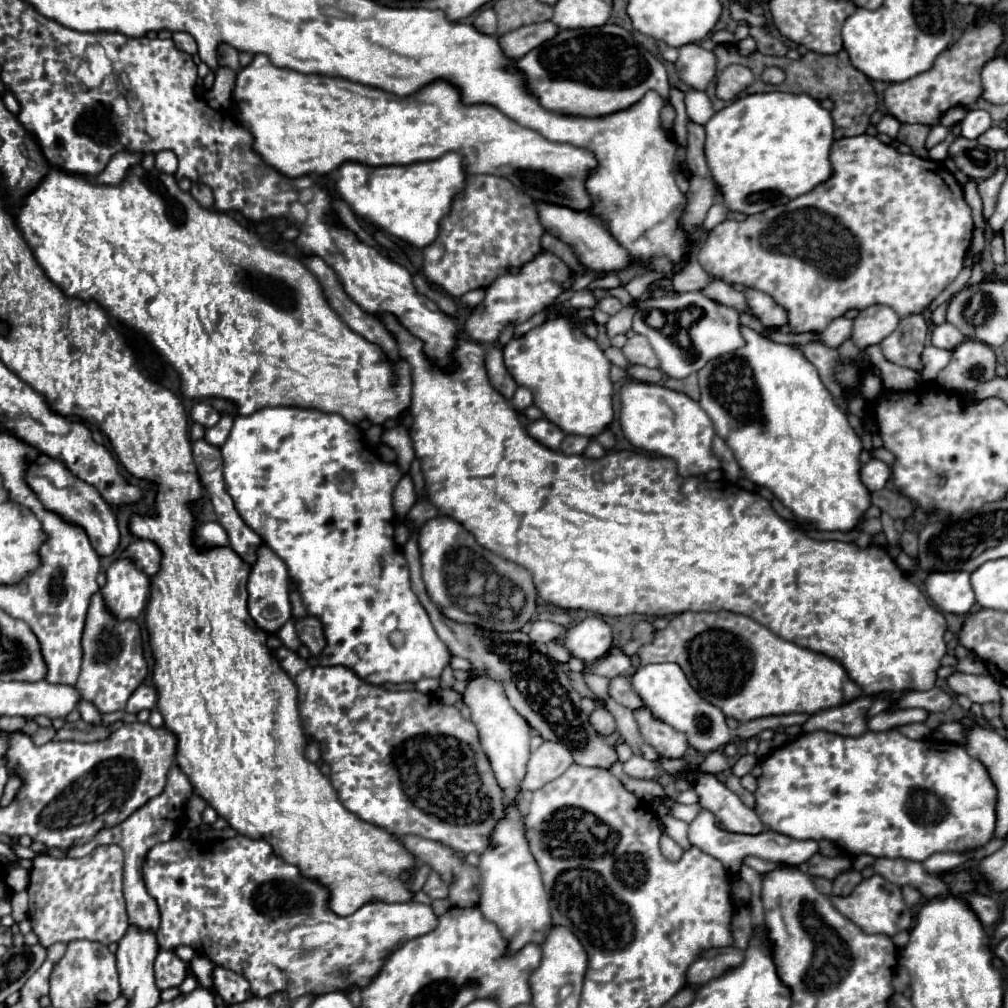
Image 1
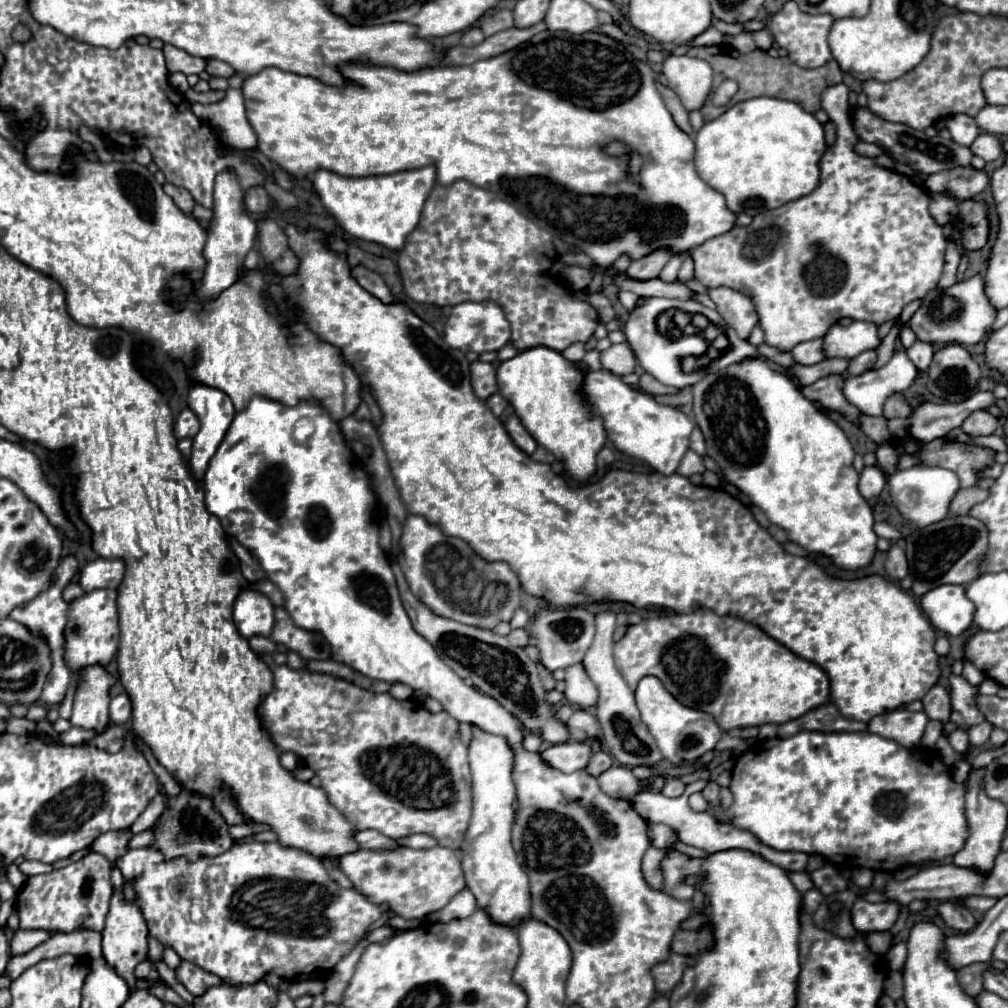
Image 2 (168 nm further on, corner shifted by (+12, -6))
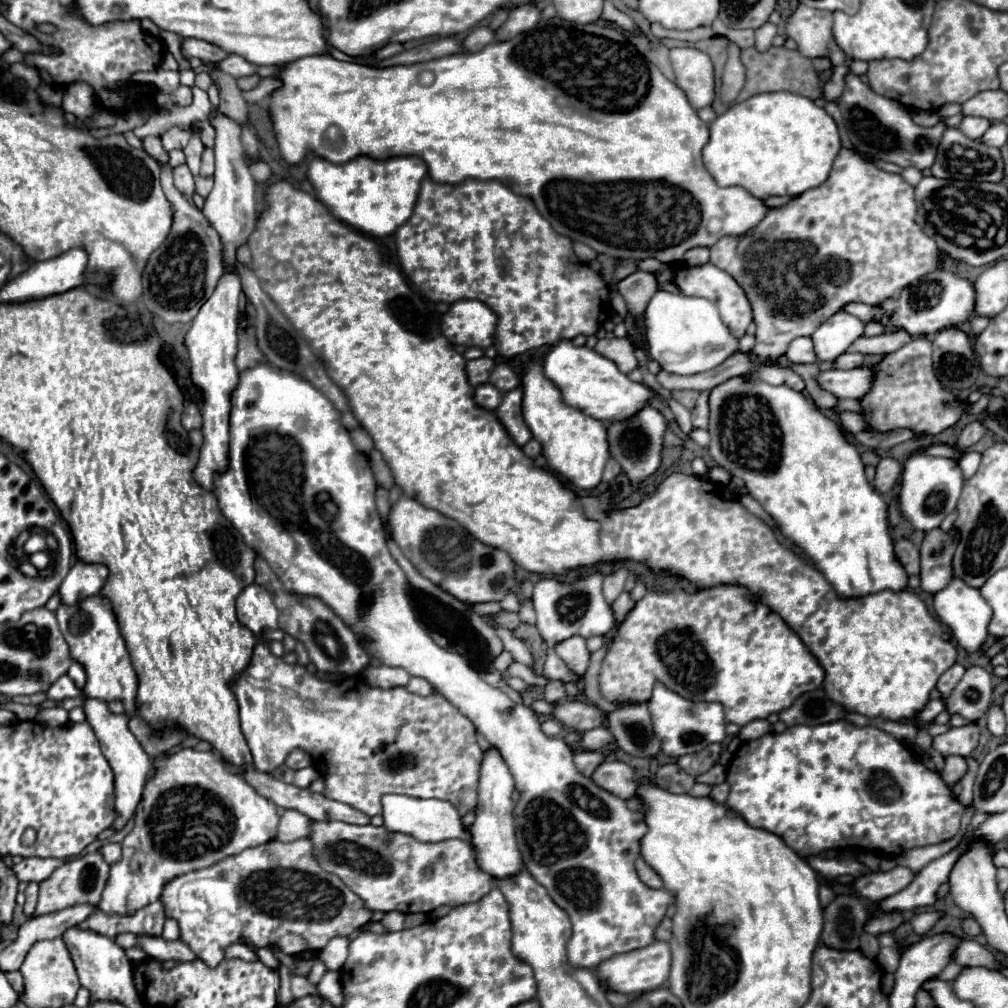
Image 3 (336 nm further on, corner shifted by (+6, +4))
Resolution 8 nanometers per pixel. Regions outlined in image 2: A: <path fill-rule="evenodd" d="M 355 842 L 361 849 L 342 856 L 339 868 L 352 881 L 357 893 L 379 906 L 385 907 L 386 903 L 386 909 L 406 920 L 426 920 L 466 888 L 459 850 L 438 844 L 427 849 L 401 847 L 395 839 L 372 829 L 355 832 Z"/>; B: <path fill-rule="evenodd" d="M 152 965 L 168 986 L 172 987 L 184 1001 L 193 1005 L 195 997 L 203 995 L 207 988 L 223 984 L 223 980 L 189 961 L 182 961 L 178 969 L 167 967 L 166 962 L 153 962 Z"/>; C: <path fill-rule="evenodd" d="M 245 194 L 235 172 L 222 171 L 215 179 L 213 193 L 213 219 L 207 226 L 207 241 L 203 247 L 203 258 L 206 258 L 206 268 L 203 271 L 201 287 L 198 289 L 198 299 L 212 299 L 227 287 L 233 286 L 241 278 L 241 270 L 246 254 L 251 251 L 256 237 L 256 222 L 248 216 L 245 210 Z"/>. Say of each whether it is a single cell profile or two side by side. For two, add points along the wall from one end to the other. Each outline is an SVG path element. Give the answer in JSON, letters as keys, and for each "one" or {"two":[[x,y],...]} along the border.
{"A":{"two":[[400,847],[396,847],[393,850],[361,849]]},"B":{"two":[[175,970],[174,973],[177,980],[195,996]]},"C":"one"}

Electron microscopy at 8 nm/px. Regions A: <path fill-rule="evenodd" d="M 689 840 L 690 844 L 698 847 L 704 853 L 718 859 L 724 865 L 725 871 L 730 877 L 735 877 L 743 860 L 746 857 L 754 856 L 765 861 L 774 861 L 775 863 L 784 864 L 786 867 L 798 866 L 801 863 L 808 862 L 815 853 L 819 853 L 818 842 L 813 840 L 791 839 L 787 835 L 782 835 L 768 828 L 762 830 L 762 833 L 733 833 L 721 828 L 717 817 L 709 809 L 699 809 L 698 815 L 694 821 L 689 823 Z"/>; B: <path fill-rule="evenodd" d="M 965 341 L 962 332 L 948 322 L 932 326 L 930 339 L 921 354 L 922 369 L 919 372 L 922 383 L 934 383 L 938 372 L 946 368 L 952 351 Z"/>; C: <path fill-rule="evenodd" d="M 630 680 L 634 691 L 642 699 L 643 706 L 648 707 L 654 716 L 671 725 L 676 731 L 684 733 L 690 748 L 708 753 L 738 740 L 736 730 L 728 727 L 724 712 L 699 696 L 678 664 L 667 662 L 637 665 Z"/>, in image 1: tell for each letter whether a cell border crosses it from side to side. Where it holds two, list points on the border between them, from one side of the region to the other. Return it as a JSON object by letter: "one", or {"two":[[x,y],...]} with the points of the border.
{"A":"one","B":{"two":[[929,342],[939,348],[951,351]]},"C":"one"}

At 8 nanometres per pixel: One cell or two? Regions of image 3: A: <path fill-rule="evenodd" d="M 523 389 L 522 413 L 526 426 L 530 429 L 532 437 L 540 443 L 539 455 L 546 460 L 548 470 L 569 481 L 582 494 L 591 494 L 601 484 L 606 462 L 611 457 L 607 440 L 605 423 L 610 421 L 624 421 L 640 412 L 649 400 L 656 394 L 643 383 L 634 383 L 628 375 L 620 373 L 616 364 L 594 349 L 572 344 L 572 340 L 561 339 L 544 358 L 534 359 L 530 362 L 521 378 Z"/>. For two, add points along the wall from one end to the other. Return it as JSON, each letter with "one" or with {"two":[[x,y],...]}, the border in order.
{"A":{"two":[[541,360],[543,374],[559,391],[561,398],[570,406],[597,418],[604,424]]}}

